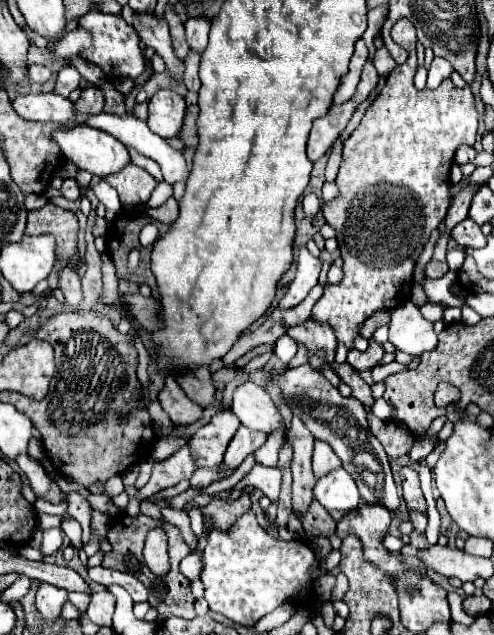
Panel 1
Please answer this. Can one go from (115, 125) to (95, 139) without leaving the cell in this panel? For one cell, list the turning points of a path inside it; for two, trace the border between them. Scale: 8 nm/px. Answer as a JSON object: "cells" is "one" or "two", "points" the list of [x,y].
{"cells":"two","points":[[82,123],[111,134],[122,145],[125,145],[127,149]]}

